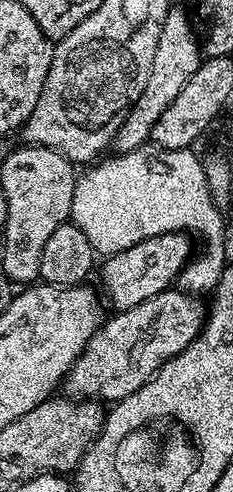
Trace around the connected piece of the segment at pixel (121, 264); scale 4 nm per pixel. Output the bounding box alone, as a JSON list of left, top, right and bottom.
[100,232,192,313]

